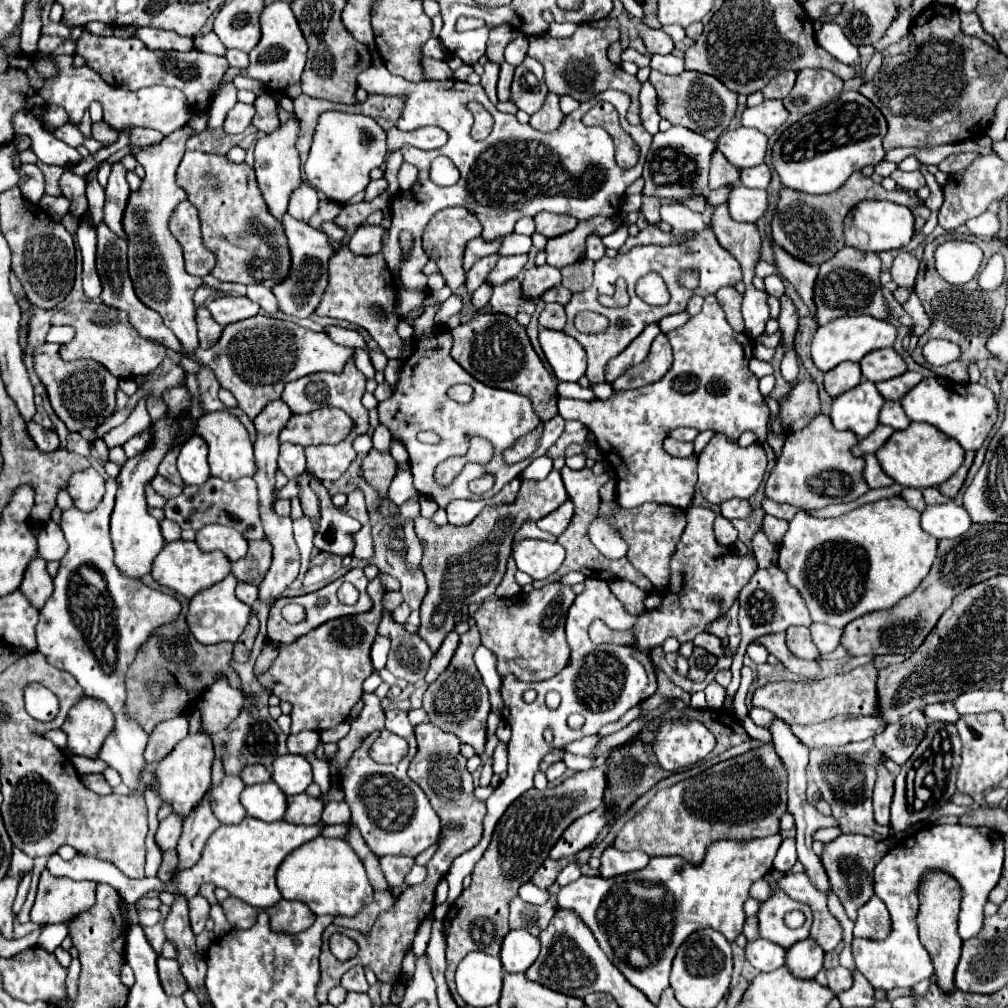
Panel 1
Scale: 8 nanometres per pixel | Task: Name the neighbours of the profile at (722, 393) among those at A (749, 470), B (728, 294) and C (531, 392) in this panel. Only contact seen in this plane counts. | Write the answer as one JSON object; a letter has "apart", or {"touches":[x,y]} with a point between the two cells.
{"A":{"touches":[697,472]},"B":{"touches":[725,316]},"C":{"touches":[557,406]}}

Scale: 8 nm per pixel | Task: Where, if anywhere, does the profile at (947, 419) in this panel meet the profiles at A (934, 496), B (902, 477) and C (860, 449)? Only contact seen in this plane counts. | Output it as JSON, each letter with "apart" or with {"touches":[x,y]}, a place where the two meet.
{"A":"apart","B":{"touches":[942,432]},"C":"apart"}

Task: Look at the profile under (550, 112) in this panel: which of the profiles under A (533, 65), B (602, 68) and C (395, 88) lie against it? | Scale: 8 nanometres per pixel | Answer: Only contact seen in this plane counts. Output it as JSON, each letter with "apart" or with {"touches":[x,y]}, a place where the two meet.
{"A":{"touches":[542,104]},"B":{"touches":[554,92]},"C":{"touches":[543,130]}}

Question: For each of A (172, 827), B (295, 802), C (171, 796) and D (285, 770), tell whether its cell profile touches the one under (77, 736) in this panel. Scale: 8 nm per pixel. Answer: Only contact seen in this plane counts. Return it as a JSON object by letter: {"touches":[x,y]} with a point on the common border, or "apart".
{"A":"apart","B":"apart","C":"apart","D":"apart"}

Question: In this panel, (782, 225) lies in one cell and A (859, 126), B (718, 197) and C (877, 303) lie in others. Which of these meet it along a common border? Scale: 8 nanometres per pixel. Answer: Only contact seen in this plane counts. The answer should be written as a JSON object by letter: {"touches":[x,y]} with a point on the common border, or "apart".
{"A":{"touches":[822,193]},"B":"apart","C":{"touches":[831,256]}}

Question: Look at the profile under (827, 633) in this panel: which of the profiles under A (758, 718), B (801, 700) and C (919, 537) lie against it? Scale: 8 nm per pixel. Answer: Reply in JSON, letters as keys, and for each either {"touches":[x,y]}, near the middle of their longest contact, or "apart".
{"A":"apart","B":"apart","C":{"touches":[827,624]}}

